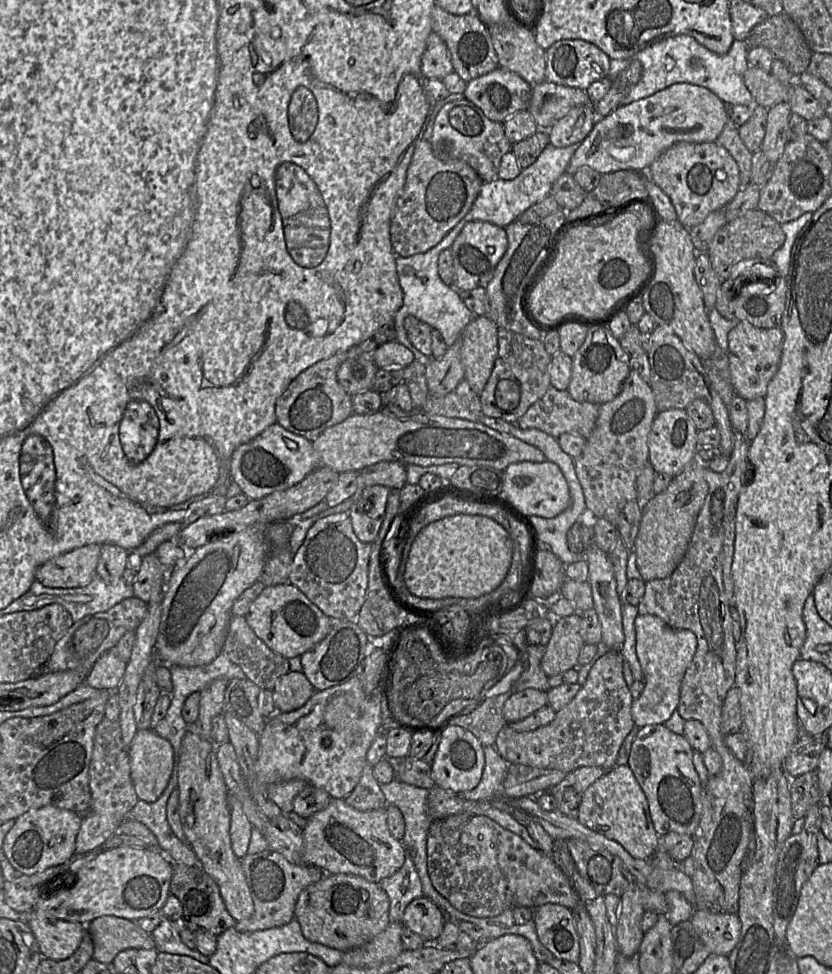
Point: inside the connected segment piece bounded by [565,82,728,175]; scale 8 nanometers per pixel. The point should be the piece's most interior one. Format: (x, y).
(633, 136)

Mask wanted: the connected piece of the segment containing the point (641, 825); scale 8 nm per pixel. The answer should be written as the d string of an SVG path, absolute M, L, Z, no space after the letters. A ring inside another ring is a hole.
M627 764L615 765L586 789L577 819L585 827L622 845L635 859L647 860L660 847L660 836L653 826L646 796Z

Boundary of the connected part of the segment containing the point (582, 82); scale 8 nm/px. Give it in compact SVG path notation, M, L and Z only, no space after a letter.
M581 39L559 40L545 50L547 82L586 91L594 82L608 77L610 57Z

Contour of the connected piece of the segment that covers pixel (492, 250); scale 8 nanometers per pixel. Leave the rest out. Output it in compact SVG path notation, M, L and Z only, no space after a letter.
M484 221L468 222L450 247L455 270L455 279L451 287L457 291L485 288L492 279L507 245L508 239L504 228Z

